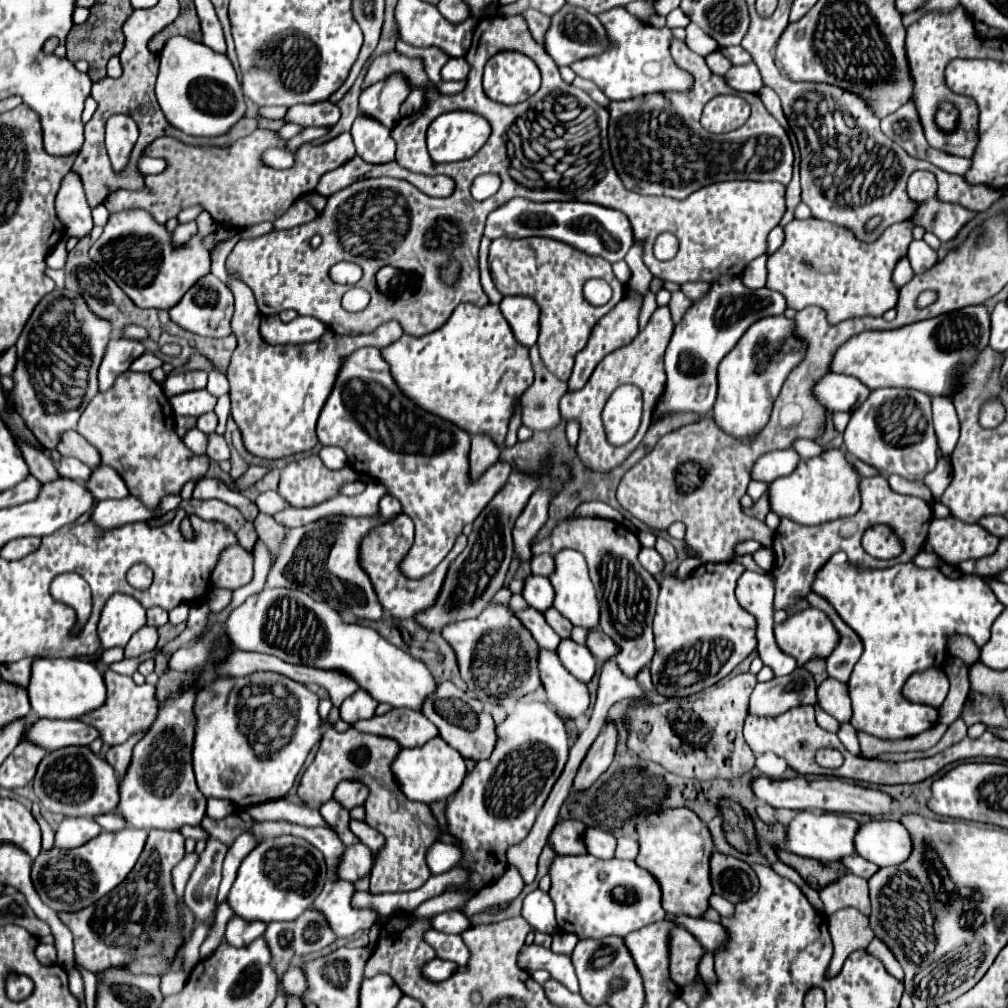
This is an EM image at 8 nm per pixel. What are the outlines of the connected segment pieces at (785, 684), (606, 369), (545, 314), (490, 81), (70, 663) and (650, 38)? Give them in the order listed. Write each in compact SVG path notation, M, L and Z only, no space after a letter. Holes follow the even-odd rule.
M796 670L784 678L758 684L750 696L750 714L776 716L798 704Z
M660 306L656 308L656 312L652 314L648 326L632 340L632 344L610 352L594 370L594 374L590 376L590 380L586 382L586 386L582 390L576 392L566 392L560 400L560 414L562 418L568 420L576 420L580 424L580 440L576 446L576 454L580 458L580 462L592 470L592 472L610 472L616 466L620 466L634 450L636 446L642 442L646 430L652 424L652 412L664 392L664 384L666 384L666 376L664 376L664 350L670 342L670 336L674 332L674 322L670 316L670 308L668 306ZM622 376L626 376L626 382L622 382ZM620 384L634 384L642 390L644 396L644 416L642 416L642 424L638 428L638 434L624 446L614 448L608 444L606 440L606 432L602 426L602 408L606 404L606 400L610 398L610 394L620 386Z
M499 238L490 246L490 274L496 288L502 294L510 294L510 276L506 276L508 268L514 264L526 264L526 256L532 256L530 268L534 268L534 276L538 276L538 292L530 296L540 306L540 356L546 368L558 376L560 380L568 380L574 366L574 356L580 352L590 336L592 326L606 314L618 300L622 298L622 286L612 272L612 264L599 256L588 256L578 252L570 245L550 238ZM590 278L602 278L612 288L612 298L604 306L592 306L582 296L582 286Z
M498 52L486 62L484 92L502 104L518 104L540 88L540 70L522 52Z
M38 658L32 664L32 678L28 684L28 696L32 712L38 718L58 718L58 720L76 720L106 702L106 686L100 670L92 662L72 660L72 658Z
M614 8L598 16L612 40L612 48L600 56L584 58L572 64L572 70L592 80L610 100L630 100L656 92L690 92L694 78L676 68L670 56L670 40L674 40L670 28L654 28L634 18L626 8Z

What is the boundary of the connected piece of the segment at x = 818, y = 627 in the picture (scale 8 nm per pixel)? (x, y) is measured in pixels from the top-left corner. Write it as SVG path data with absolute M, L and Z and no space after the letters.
M816 608L790 616L784 624L774 626L776 644L782 652L794 656L804 666L812 656L830 656L838 644L838 632L832 622Z

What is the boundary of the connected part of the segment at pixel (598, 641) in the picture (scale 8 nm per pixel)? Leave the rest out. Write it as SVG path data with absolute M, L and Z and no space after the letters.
M594 628L588 634L586 646L588 646L588 650L594 654L594 658L598 662L606 662L606 660L612 660L612 658L618 656L618 644L614 644L614 640L610 640L610 636L600 632L598 628Z

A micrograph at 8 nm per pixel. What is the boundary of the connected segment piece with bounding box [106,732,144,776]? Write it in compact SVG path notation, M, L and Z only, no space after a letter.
M144 732L132 736L130 740L126 740L126 742L120 744L120 746L112 746L112 748L108 750L108 754L106 754L106 762L118 772L118 776L122 776L122 774L126 772L126 768L128 768L128 764L130 764L132 748L134 748L134 744L136 744L142 736L144 736Z

